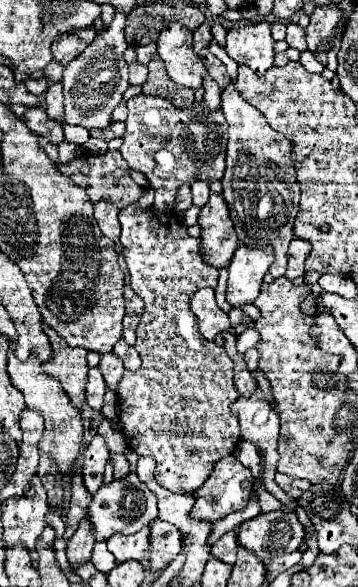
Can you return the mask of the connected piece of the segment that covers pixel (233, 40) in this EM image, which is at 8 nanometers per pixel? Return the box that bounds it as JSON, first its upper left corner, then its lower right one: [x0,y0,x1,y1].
[226,22,274,74]

